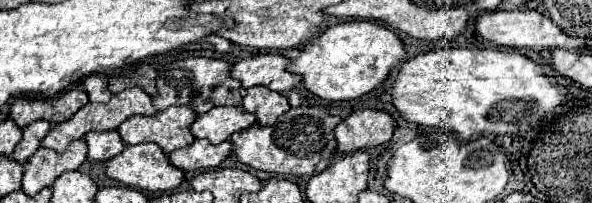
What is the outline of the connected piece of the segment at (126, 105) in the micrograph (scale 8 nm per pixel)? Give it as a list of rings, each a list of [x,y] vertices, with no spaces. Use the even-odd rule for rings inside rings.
[[[127,88],[121,94],[113,94],[113,98],[107,104],[85,104],[73,118],[57,124],[43,140],[43,148],[53,148],[55,152],[65,152],[67,146],[77,140],[77,138],[85,138],[87,132],[93,130],[117,130],[121,122],[125,122],[129,116],[141,114],[141,116],[155,116],[159,110],[153,106],[153,100],[147,92],[143,92],[143,88]]]

